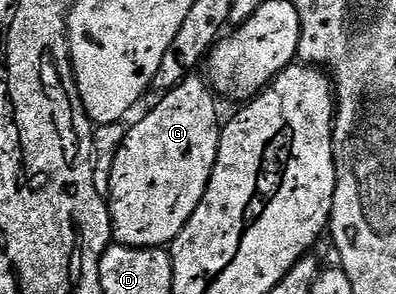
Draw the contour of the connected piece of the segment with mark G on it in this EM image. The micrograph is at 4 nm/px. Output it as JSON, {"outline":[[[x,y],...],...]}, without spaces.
{"outline":[[[187,76],[179,85],[164,92],[160,101],[135,126],[132,124],[128,128],[125,143],[121,143],[117,159],[113,159],[113,175],[109,179],[109,195],[105,200],[111,210],[112,238],[120,245],[138,249],[170,246],[177,235],[181,235],[185,223],[189,223],[193,211],[197,211],[197,203],[201,203],[205,195],[219,150],[221,120],[215,106],[216,94],[210,84],[199,77]]]}

